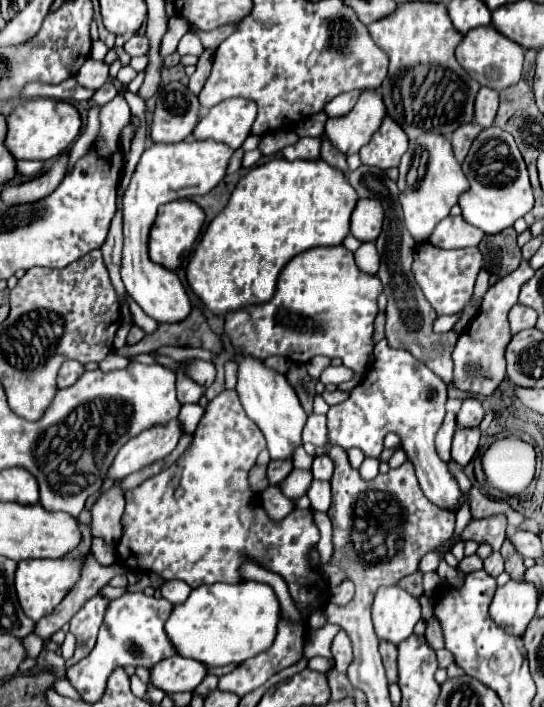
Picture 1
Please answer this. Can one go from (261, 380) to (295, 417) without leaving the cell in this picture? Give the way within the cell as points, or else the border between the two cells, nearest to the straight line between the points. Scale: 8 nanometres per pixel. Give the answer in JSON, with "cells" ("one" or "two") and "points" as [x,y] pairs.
{"cells":"one","points":[[273,408],[295,415]]}

